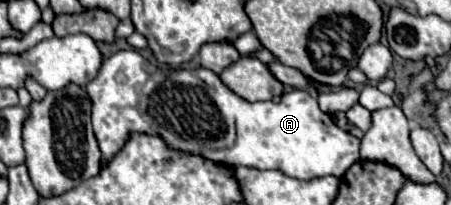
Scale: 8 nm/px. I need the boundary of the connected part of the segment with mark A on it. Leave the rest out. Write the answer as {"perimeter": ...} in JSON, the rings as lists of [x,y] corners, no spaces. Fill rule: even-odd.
{"perimeter":[[[135,49],[117,51],[103,61],[97,77],[87,85],[91,97],[91,123],[101,149],[101,167],[111,161],[127,143],[131,133],[147,133],[161,137],[171,149],[193,153],[209,161],[227,165],[245,165],[253,169],[277,169],[287,177],[311,181],[323,175],[343,177],[345,171],[359,161],[361,141],[351,133],[339,129],[331,115],[323,113],[307,91],[293,89],[283,93],[279,101],[255,101],[249,103],[233,93],[217,73],[197,67],[197,69],[171,69],[155,67],[143,59]]]}

